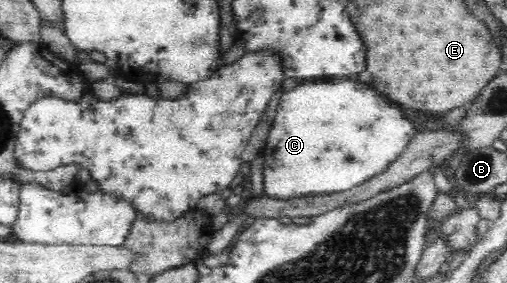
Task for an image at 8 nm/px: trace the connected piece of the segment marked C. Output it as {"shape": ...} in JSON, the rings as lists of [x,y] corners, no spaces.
{"shape":[[[362,82],[299,84],[283,92],[262,149],[264,193],[288,200],[341,193],[384,172],[418,132],[390,100]]]}

